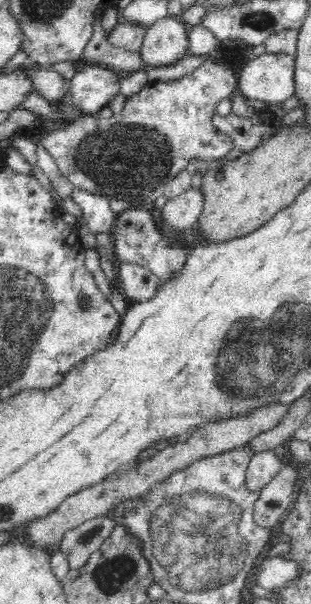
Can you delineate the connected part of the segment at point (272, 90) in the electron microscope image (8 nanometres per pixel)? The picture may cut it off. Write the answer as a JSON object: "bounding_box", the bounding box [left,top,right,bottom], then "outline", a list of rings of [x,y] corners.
{"bounding_box":[236,52,294,104],"outline":[[[266,52],[241,68],[236,88],[246,98],[280,104],[293,94],[293,66],[294,56]]]}

